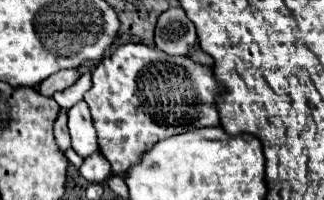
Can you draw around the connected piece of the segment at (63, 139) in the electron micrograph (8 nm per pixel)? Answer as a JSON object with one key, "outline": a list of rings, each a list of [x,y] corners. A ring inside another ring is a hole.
{"outline":[[[61,110],[57,122],[55,122],[55,142],[59,146],[61,152],[71,148],[71,140],[69,140],[69,130],[67,130],[67,112]]]}

